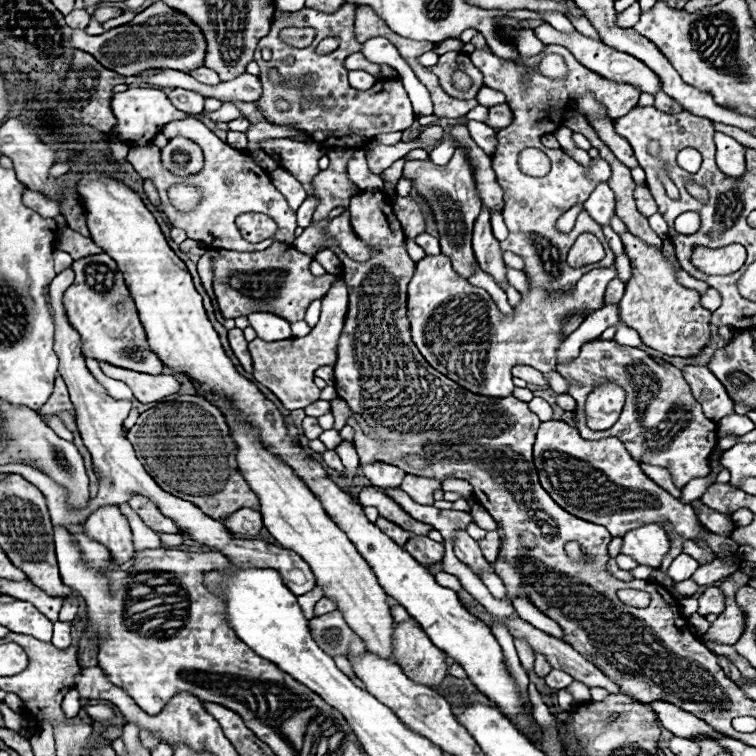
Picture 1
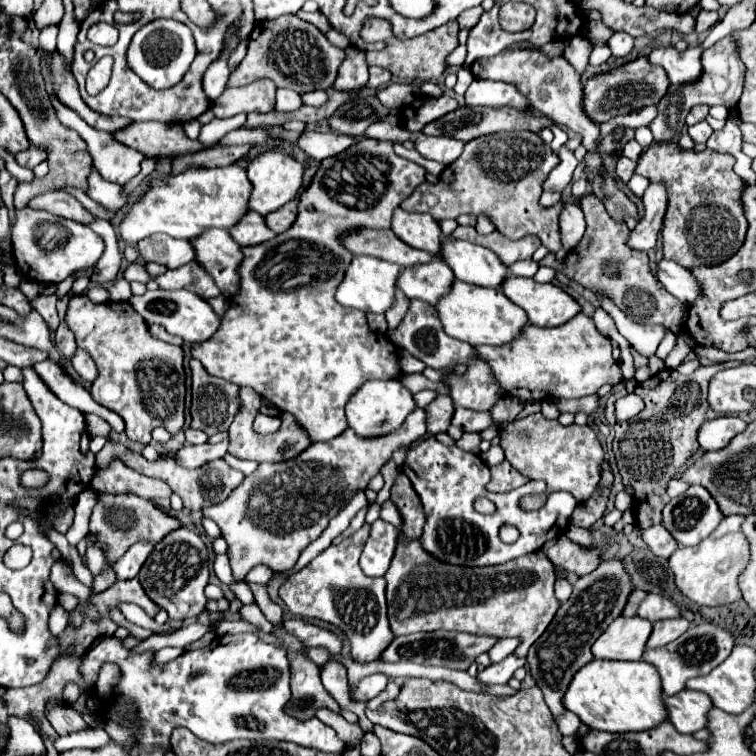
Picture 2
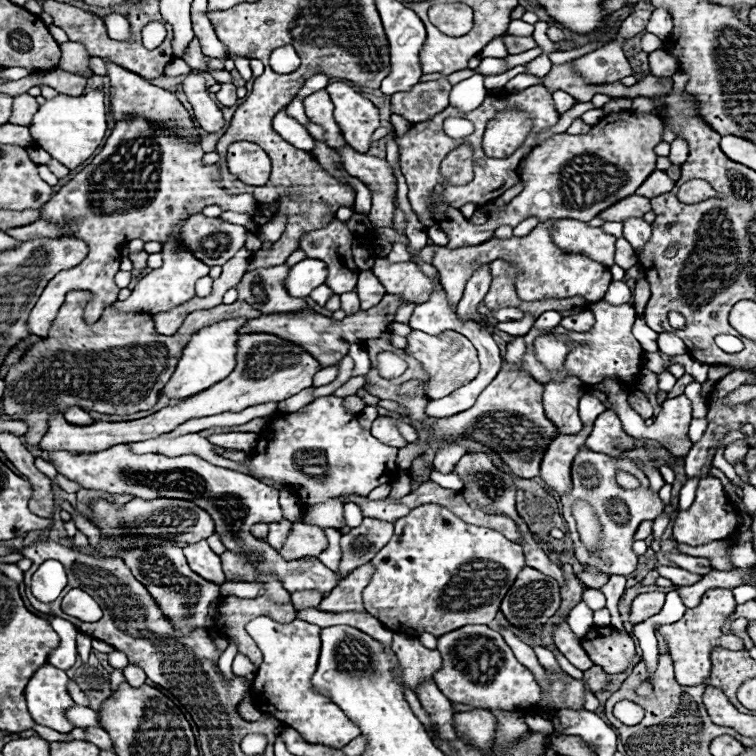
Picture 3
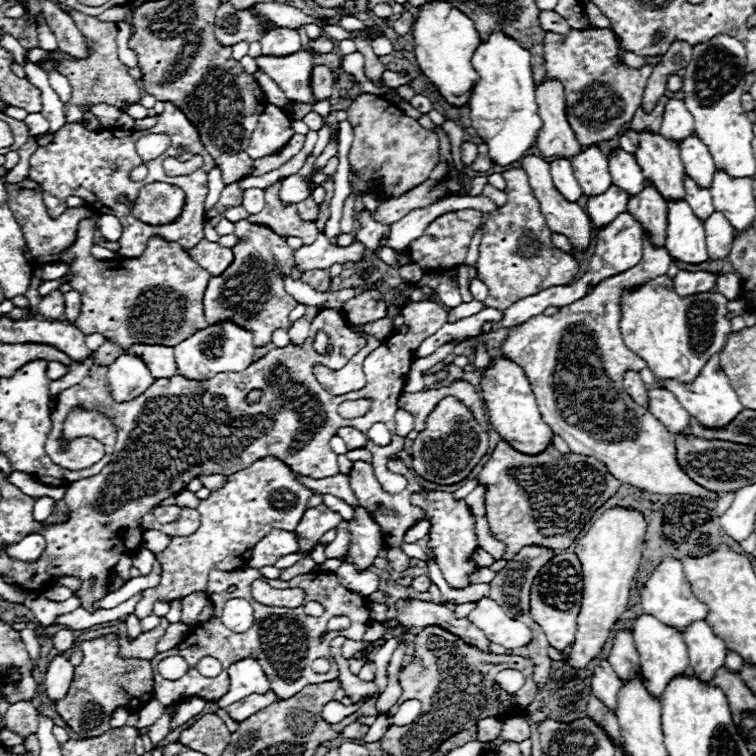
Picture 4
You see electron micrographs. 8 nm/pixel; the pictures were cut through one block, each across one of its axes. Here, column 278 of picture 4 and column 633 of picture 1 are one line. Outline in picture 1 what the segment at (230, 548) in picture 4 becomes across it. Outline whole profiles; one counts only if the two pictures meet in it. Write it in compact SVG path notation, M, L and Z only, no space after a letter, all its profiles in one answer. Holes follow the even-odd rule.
M562 420L542 422L534 444L534 466L540 476L542 488L572 516L580 516L588 522L602 524L612 536L624 536L632 528L658 522L660 516L668 518L674 534L670 536L672 546L668 556L664 556L660 570L666 572L670 562L682 552L684 540L694 540L698 534L708 542L718 558L732 556L738 544L728 536L712 536L712 532L702 532L696 512L690 504L678 502L672 494L664 492L660 486L652 484L640 472L640 464L628 456L628 450L618 438L604 440L584 440L576 428Z

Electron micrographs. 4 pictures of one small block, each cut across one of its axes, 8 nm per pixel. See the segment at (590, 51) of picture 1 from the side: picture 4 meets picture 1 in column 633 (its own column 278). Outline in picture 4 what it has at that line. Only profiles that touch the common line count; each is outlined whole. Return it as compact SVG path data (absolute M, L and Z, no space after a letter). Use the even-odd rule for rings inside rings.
M300 48L290 56L256 56L256 64L264 70L294 102L316 104L318 100L312 94L312 68L314 54Z

